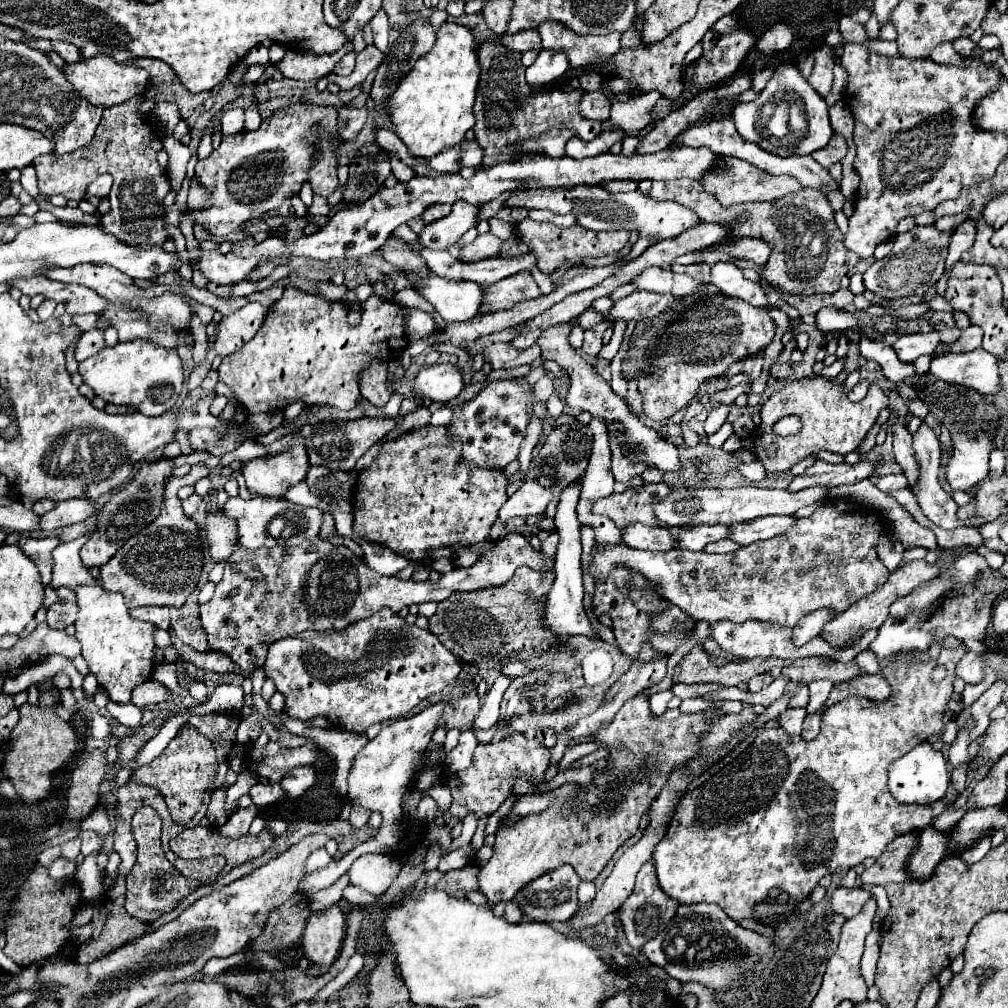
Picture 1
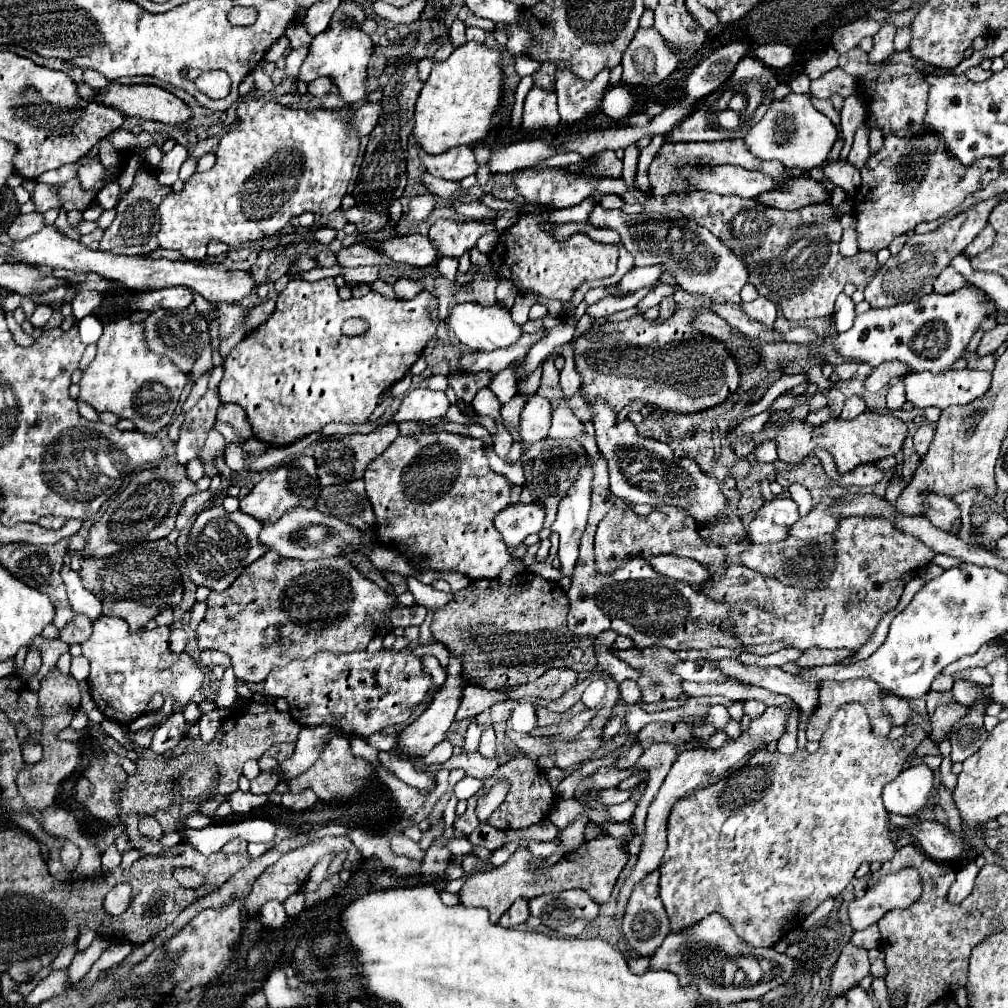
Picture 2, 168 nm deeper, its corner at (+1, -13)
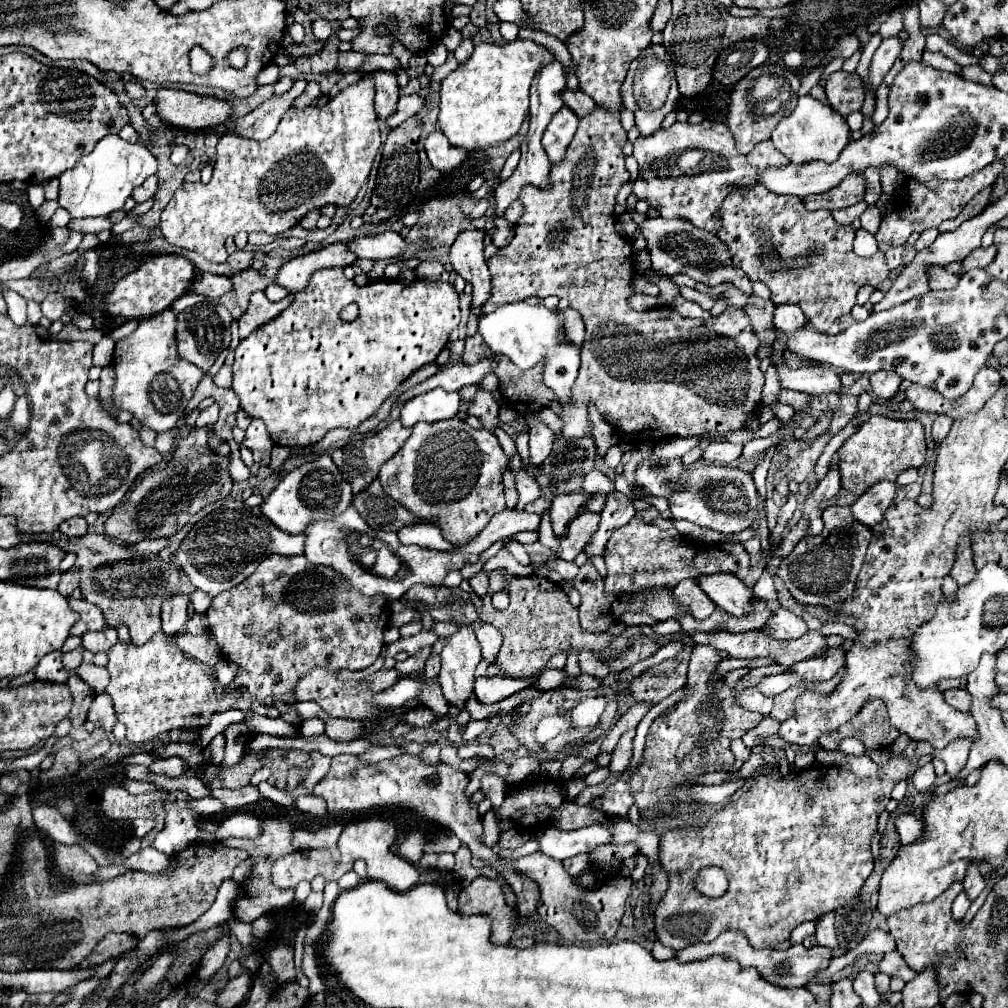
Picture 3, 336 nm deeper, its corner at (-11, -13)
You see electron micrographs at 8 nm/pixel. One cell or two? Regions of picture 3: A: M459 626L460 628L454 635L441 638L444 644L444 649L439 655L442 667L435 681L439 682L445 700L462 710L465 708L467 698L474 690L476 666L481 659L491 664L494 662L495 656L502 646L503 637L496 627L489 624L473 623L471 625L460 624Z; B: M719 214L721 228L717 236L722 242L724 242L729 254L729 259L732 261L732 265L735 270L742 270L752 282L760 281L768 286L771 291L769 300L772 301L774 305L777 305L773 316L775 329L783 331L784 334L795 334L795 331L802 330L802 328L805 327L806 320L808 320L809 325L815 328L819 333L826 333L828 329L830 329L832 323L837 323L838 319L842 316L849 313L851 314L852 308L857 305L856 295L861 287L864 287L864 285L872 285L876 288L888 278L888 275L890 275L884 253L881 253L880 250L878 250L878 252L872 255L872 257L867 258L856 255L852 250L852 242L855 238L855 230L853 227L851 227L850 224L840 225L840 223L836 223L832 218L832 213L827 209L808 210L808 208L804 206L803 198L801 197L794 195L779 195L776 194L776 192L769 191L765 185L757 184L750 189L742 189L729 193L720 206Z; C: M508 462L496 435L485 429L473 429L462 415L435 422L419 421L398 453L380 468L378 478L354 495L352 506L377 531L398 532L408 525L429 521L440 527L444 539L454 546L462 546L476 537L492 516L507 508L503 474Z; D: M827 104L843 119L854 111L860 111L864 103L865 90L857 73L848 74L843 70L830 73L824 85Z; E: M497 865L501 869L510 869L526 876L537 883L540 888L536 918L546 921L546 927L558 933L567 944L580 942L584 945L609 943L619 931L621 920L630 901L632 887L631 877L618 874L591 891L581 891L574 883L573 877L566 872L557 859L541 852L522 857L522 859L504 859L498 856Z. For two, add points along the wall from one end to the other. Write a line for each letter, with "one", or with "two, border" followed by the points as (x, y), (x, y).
A: two, border (470, 625), (479, 645), (481, 658)
B: two, border (777, 305), (784, 303), (795, 304), (807, 319)
C: two, border (377, 478), (388, 495), (405, 508), (418, 515), (423, 515), (428, 520)
D: one
E: one

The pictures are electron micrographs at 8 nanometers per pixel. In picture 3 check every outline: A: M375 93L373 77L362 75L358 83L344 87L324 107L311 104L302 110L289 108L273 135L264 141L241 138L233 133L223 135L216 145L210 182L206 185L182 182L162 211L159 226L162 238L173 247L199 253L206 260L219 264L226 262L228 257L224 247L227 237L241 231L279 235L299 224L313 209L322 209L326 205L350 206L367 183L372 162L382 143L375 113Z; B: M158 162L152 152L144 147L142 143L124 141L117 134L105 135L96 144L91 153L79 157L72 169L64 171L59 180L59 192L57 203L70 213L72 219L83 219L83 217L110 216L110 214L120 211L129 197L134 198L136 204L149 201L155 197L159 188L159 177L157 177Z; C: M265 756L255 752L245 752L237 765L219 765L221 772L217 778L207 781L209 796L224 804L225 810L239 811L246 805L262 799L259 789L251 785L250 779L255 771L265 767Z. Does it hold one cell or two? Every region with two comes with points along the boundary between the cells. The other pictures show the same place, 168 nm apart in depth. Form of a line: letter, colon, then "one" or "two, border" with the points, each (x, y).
A: one
B: two, border (155, 175), (152, 174), (147, 177), (131, 193), (131, 196)
C: two, border (249, 784), (235, 788), (221, 785), (207, 786)

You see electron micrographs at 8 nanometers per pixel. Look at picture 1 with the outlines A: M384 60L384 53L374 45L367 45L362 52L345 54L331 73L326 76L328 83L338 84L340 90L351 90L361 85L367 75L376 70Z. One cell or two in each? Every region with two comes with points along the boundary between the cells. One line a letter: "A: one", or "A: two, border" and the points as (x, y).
A: two, border (356, 53), (355, 65), (346, 76), (337, 76), (331, 73)

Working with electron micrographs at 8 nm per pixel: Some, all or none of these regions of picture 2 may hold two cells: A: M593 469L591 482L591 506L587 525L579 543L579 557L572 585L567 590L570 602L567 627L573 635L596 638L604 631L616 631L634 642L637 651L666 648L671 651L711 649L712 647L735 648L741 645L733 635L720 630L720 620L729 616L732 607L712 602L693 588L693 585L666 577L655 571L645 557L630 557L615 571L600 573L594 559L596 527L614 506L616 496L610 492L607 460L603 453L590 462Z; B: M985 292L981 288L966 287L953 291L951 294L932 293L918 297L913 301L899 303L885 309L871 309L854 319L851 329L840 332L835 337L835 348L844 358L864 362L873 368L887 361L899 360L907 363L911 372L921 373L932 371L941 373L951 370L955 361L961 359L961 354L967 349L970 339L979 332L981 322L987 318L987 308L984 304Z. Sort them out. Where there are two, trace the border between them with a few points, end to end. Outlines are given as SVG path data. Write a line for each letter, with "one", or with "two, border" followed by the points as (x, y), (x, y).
A: one
B: one

